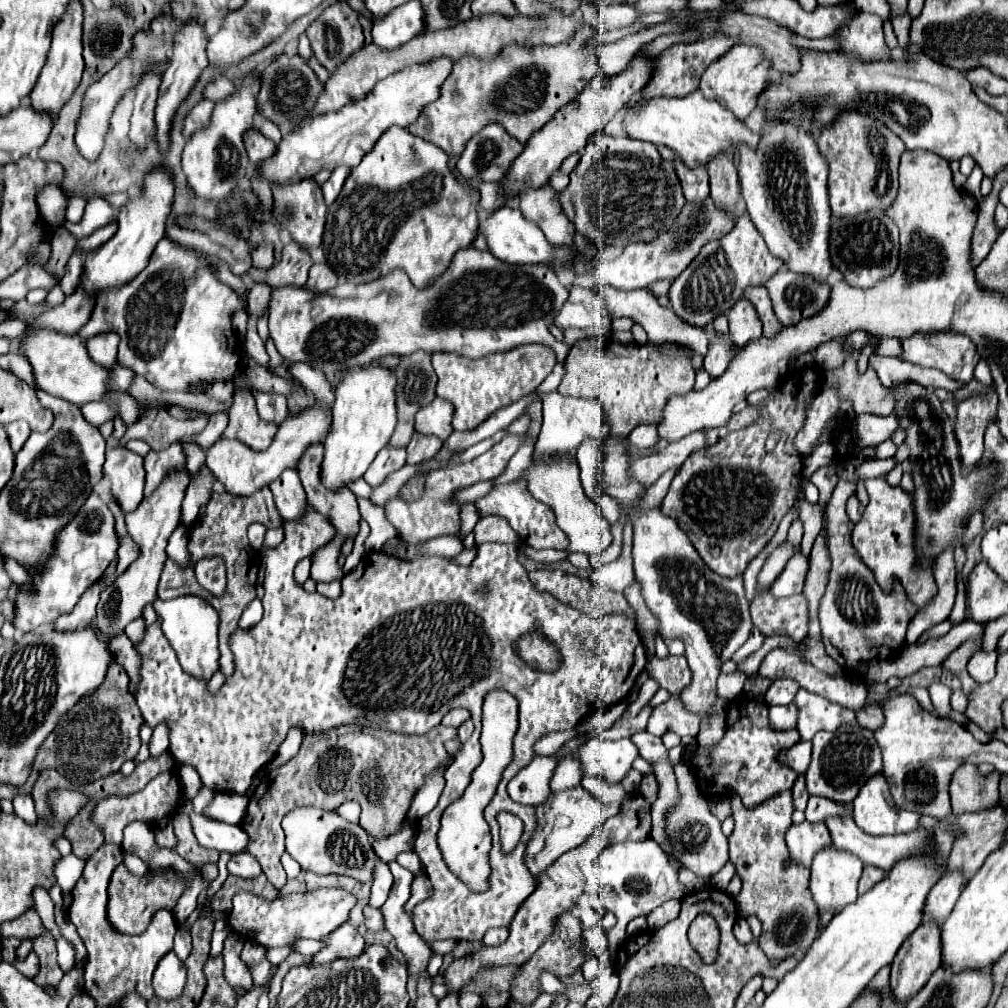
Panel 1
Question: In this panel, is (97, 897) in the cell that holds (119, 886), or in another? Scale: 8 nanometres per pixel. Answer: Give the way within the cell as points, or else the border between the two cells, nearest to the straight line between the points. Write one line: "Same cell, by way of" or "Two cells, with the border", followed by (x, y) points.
Two cells, with the border (122, 864), (114, 869), (107, 888), (107, 918), (110, 925), (118, 933), (139, 935), (150, 926), (152, 917), (158, 911), (162, 909), (173, 910)

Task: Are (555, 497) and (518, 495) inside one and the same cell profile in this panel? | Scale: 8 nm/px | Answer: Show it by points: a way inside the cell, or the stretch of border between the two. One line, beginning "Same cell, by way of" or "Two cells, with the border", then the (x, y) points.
Two cells, with the border (523, 476), (528, 480), (530, 493), (537, 500), (543, 501), (554, 510), (558, 525), (564, 533), (568, 534), (568, 539), (570, 540), (567, 550)

